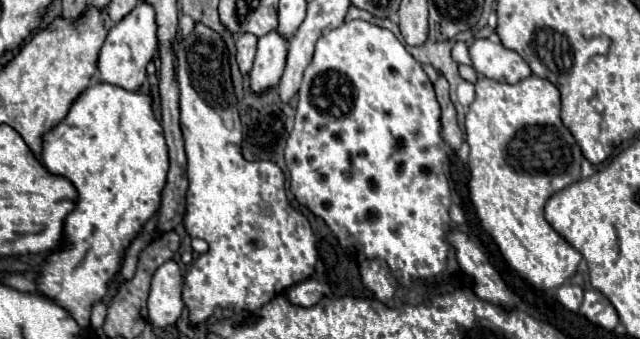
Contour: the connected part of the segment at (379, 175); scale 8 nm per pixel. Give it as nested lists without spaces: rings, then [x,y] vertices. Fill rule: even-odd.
[[[351,20],[343,22],[339,28],[329,30],[323,38],[319,38],[315,46],[313,62],[307,66],[303,74],[303,84],[299,88],[299,104],[295,114],[295,126],[287,138],[285,148],[285,162],[291,174],[291,192],[295,194],[297,202],[301,206],[307,206],[313,214],[321,216],[327,226],[337,236],[343,252],[353,256],[357,262],[365,258],[381,258],[389,264],[395,278],[403,284],[409,284],[415,278],[429,278],[445,270],[447,266],[447,252],[449,246],[443,238],[447,232],[447,226],[451,226],[449,218],[449,206],[451,206],[451,194],[449,194],[449,182],[443,172],[443,162],[447,158],[447,146],[439,134],[439,102],[435,100],[433,84],[423,72],[421,64],[405,50],[405,46],[395,38],[395,34],[387,28],[379,28],[375,24],[369,24],[365,20]]]

